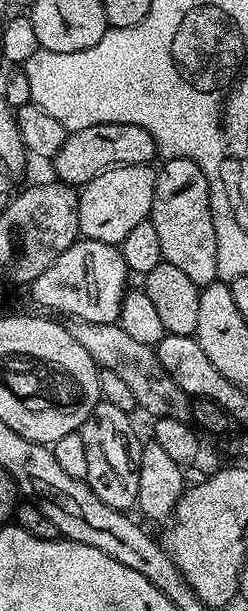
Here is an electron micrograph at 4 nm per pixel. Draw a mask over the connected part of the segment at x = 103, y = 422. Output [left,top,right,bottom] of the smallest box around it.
[79,401,142,511]

